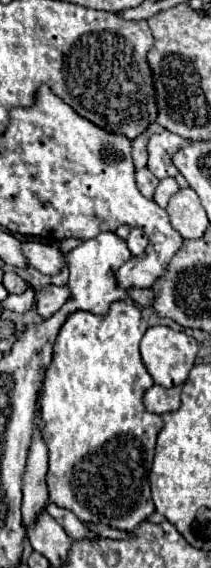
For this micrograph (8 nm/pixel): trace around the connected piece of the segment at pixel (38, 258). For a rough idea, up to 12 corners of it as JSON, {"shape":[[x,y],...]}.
{"shape":[[25,241],[29,267],[57,275],[65,255],[47,243]]}

